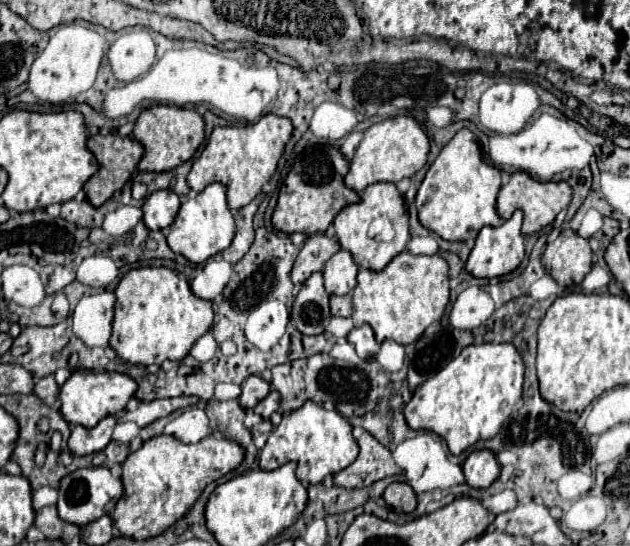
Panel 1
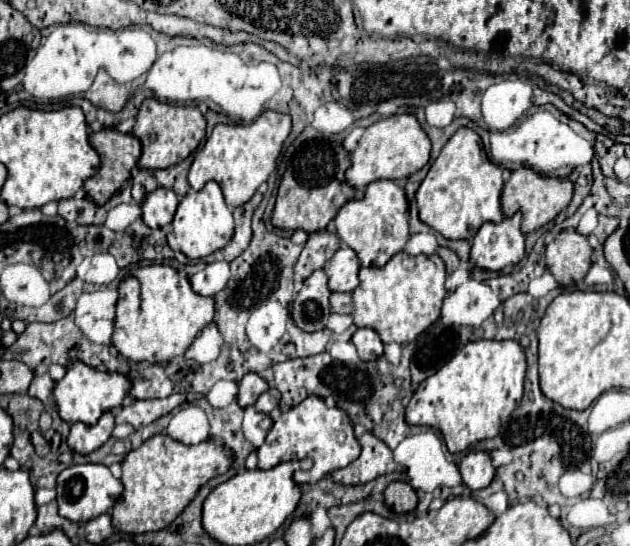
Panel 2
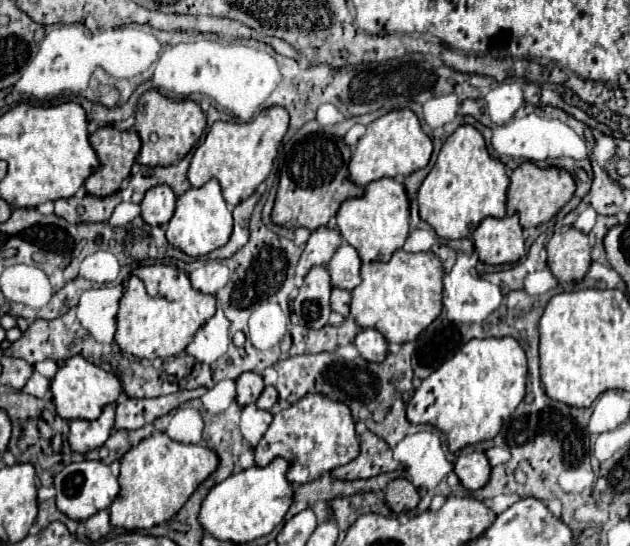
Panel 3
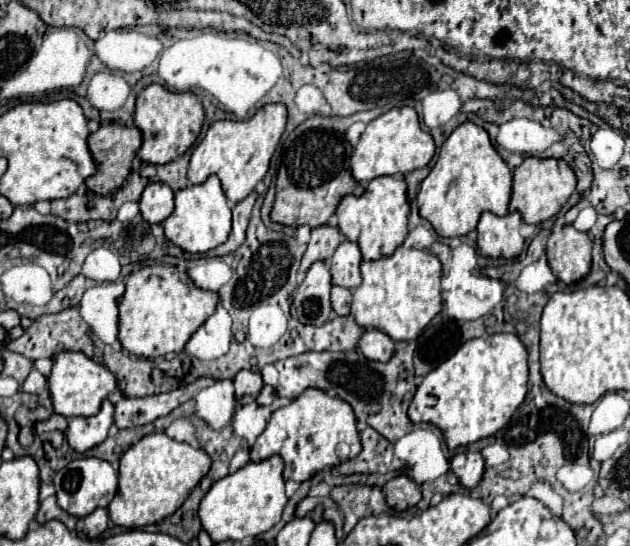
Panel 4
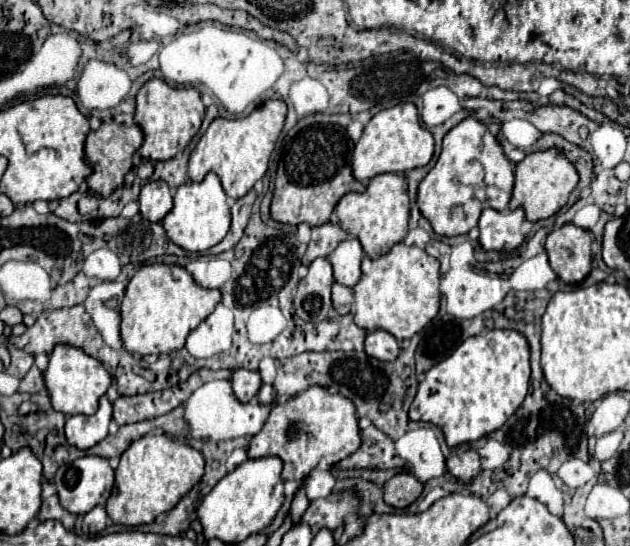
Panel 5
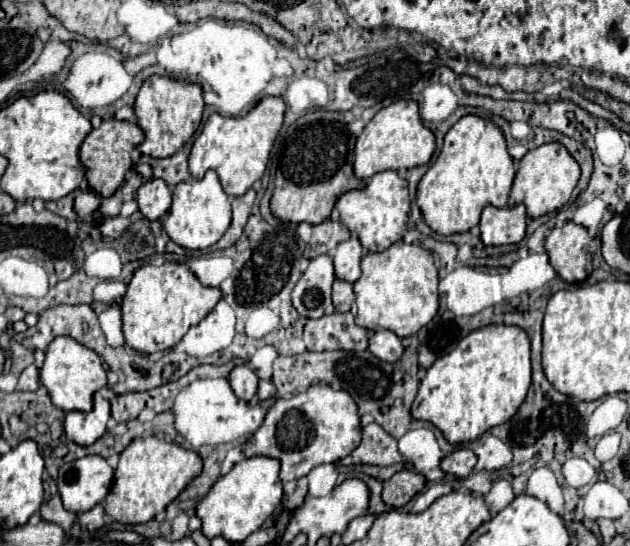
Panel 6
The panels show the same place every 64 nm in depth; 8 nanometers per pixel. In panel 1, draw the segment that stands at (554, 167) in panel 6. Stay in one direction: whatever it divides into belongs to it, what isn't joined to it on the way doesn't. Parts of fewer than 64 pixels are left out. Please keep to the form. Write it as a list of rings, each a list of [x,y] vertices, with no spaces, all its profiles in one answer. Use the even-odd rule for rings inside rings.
[[[514,172],[510,176],[510,182],[500,188],[496,208],[502,220],[508,220],[514,214],[514,210],[522,210],[524,212],[522,234],[536,234],[540,228],[554,222],[556,214],[560,210],[566,210],[570,200],[572,200],[572,188],[566,182],[540,182],[534,180],[528,172]]]

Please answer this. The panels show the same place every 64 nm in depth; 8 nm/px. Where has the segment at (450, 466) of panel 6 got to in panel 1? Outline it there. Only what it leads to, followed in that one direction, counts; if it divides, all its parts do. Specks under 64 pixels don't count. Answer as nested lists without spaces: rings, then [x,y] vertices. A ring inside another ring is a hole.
[[[474,450],[462,464],[466,484],[472,488],[488,488],[498,476],[500,466],[490,450]]]

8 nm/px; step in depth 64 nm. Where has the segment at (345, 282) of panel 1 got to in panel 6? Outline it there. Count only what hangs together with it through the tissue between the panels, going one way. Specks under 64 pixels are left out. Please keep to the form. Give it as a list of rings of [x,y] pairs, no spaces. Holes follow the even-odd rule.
[[[352,236],[346,242],[338,244],[332,254],[336,278],[356,282],[360,278],[360,258],[362,258],[362,244],[358,236]]]

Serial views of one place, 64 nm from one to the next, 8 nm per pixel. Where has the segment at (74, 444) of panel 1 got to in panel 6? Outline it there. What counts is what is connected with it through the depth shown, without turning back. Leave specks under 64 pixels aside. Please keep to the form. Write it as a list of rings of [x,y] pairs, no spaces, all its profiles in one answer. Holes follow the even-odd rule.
[[[100,392],[94,394],[94,408],[90,412],[66,412],[66,422],[64,422],[64,432],[68,440],[80,444],[80,446],[90,446],[94,444],[100,436],[106,434],[106,422],[110,418],[110,402],[102,398]]]

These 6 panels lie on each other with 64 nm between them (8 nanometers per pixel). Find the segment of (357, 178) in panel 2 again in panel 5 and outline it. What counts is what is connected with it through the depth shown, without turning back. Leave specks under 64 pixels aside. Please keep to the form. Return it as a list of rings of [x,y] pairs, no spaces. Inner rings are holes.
[[[412,102],[396,104],[392,108],[380,110],[366,124],[360,140],[352,154],[352,172],[356,180],[370,180],[384,172],[408,172],[418,166],[426,166],[434,154],[434,138],[422,128],[418,110]]]

